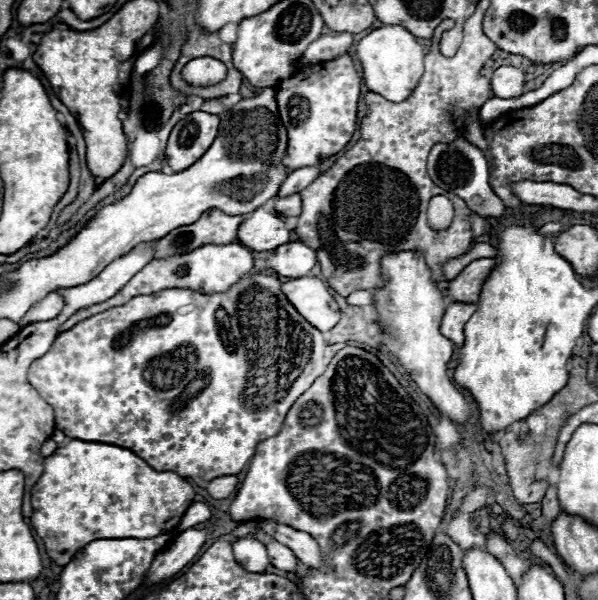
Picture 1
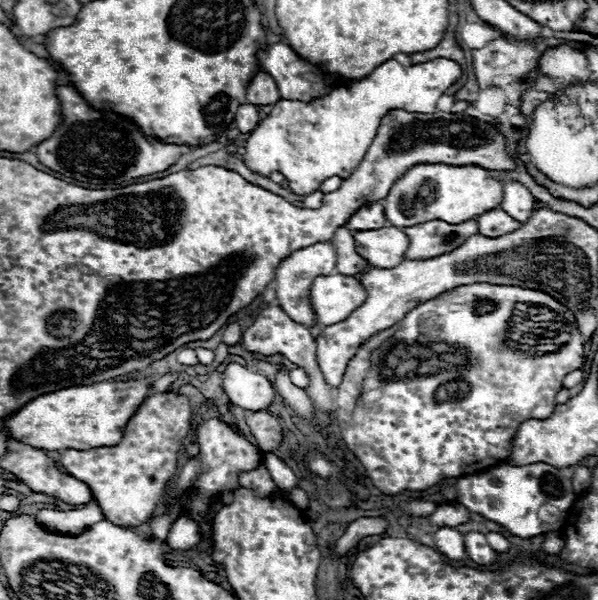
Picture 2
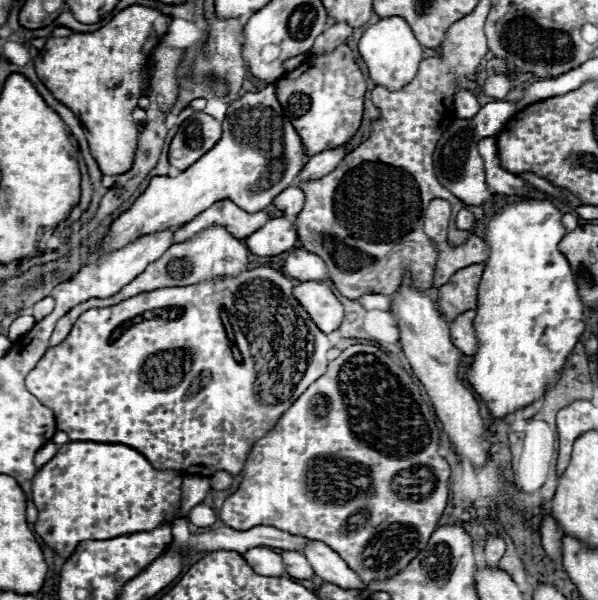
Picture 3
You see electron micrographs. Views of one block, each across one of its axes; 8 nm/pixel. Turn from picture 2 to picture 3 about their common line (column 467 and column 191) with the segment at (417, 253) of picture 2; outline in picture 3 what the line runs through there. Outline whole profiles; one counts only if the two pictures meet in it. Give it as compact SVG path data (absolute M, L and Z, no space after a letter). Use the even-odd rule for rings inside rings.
M220 200L220 202L212 204L208 210L204 210L202 214L198 214L194 220L190 220L182 228L178 228L174 232L172 242L174 244L186 242L186 240L194 238L196 232L212 228L212 226L222 226L232 236L244 238L244 236L250 236L256 228L260 228L260 224L264 224L264 220L268 220L268 214L264 210L248 214L242 208L238 208L236 204L232 204L230 200Z

